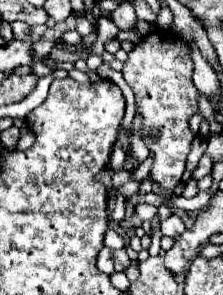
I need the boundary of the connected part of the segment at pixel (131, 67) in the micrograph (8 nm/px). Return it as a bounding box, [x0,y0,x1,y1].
[123,28,199,190]

